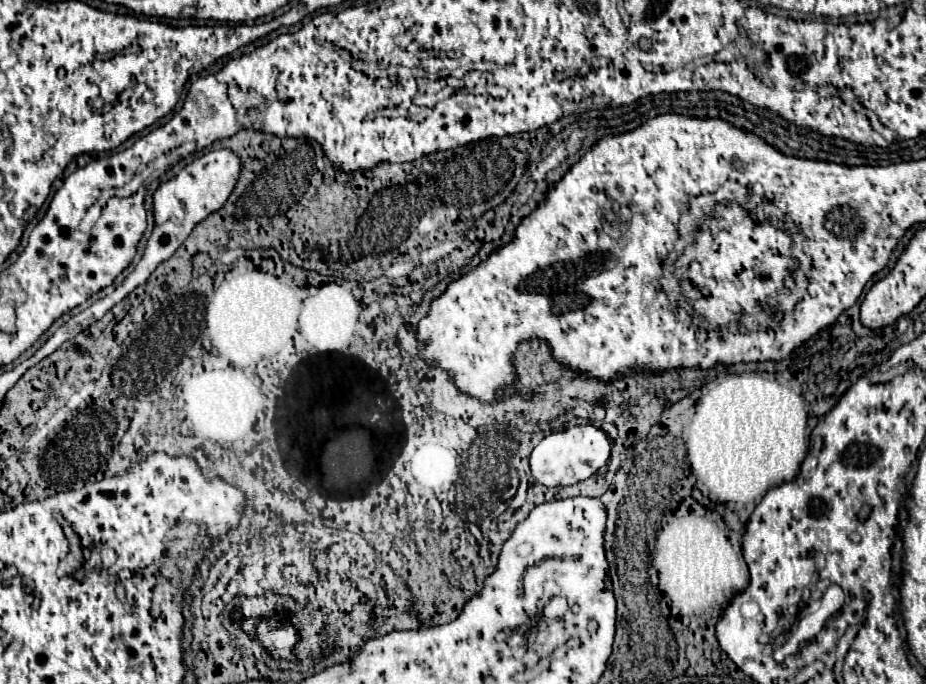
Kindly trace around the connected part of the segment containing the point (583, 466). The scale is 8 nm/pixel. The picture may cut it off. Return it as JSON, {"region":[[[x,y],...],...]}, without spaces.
{"region":[[[575,425],[563,431],[545,435],[539,441],[539,445],[529,455],[531,475],[545,487],[573,485],[597,473],[611,457],[611,449],[613,449],[613,439],[603,429],[595,425]]]}

